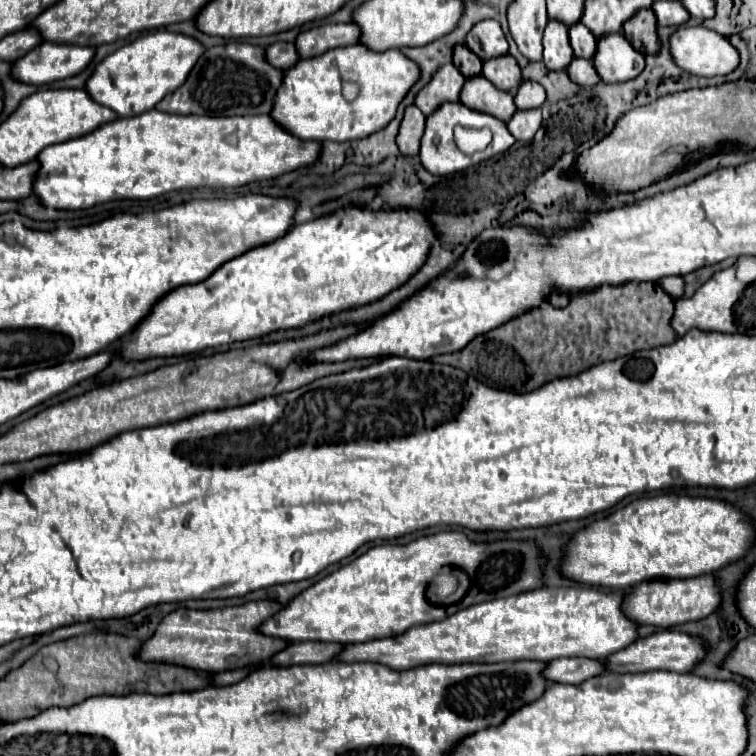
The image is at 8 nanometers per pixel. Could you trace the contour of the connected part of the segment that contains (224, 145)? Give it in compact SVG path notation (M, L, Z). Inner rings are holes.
M148 110L140 116L134 118L118 118L110 124L104 124L100 128L96 128L94 132L68 140L66 144L54 144L50 148L44 148L38 154L38 162L40 162L40 170L38 176L34 178L34 196L38 198L38 202L44 208L50 210L86 210L92 208L96 204L106 204L110 200L150 200L156 196L162 196L166 192L172 190L192 190L192 188L202 188L202 186L212 186L212 188L236 188L236 186L244 186L252 180L262 180L262 178L276 178L282 172L300 168L300 166L308 166L312 162L316 162L320 156L320 142L304 142L294 138L292 134L288 134L286 130L282 130L268 114L266 116L226 116L226 118L212 118L212 116L178 116L178 114L166 114L160 110Z

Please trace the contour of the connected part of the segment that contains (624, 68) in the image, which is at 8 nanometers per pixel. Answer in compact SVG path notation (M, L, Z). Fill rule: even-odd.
M614 32L598 38L592 64L602 82L626 82L644 70L644 56L620 32Z

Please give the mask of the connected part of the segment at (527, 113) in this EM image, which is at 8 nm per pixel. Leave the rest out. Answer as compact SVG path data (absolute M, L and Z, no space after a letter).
M532 108L532 110L516 110L514 116L506 124L508 124L508 130L512 132L512 136L516 140L528 142L538 132L538 128L542 124L542 116L540 116L540 110L538 108Z

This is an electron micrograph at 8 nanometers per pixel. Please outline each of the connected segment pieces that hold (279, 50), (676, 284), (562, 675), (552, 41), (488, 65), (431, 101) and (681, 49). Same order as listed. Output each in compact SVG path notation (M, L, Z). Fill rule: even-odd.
M276 42L266 48L266 60L270 60L270 64L274 64L274 68L286 70L296 64L298 54L296 54L296 48L292 42Z
M668 276L668 278L662 278L660 280L662 288L672 296L672 298L682 298L684 294L684 280L678 278L678 276Z
M558 658L546 664L542 670L546 680L562 682L562 684L582 684L584 680L598 676L604 672L600 660L588 658Z
M548 20L544 28L544 64L550 70L564 70L574 54L568 40L568 26L558 20Z
M498 56L482 64L482 74L500 90L516 90L522 80L522 70L514 56Z
M444 64L442 68L438 68L438 72L434 72L432 80L416 94L414 104L422 110L424 116L428 116L436 110L440 102L444 100L456 102L464 82L466 82L464 76L452 64Z
M698 26L698 28L678 28L670 36L670 54L674 56L674 64L682 68L684 72L690 72L694 76L726 76L738 66L738 52L728 42L728 38L718 36L716 32Z

